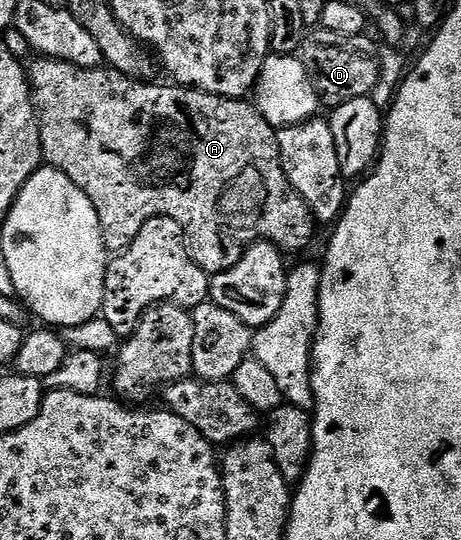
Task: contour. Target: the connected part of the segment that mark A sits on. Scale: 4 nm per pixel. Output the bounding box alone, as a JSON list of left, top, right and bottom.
[29,56,317,276]

